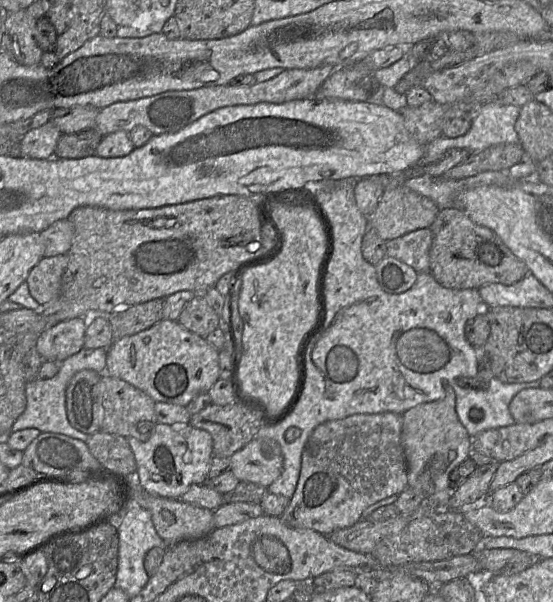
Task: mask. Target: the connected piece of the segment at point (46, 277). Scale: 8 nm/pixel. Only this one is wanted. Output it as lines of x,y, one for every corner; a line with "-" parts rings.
66,253
43,257
29,272
26,282
31,296
42,306
60,293
62,276
68,264

